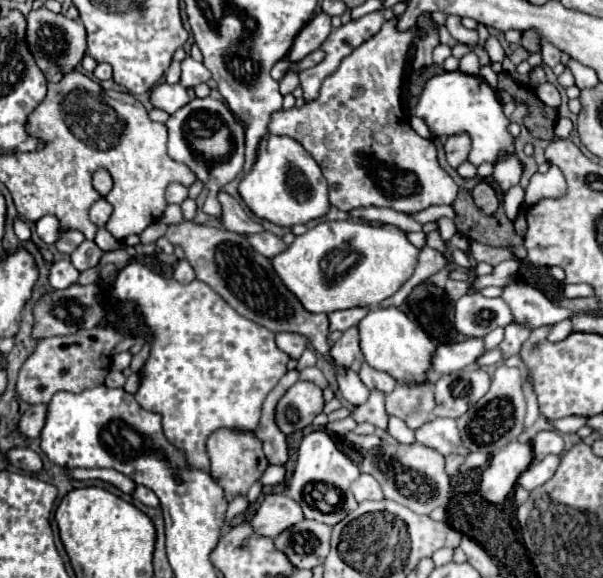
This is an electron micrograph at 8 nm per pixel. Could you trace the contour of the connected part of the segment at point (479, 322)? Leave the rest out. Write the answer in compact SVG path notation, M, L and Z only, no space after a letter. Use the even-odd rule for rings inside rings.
M480 293L464 295L456 301L456 329L466 337L484 337L496 327L506 327L514 317L510 307L500 299L488 299ZM472 311L472 313L466 313Z

